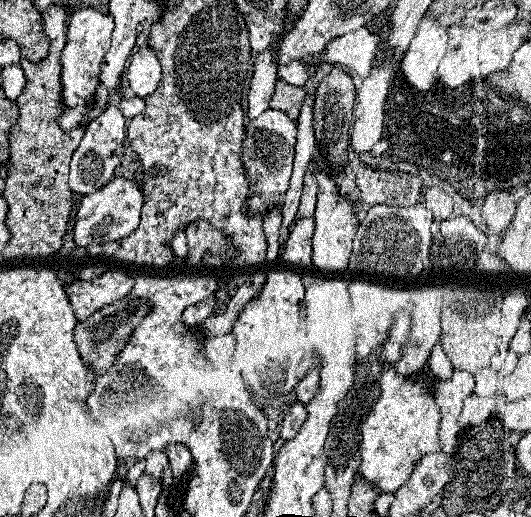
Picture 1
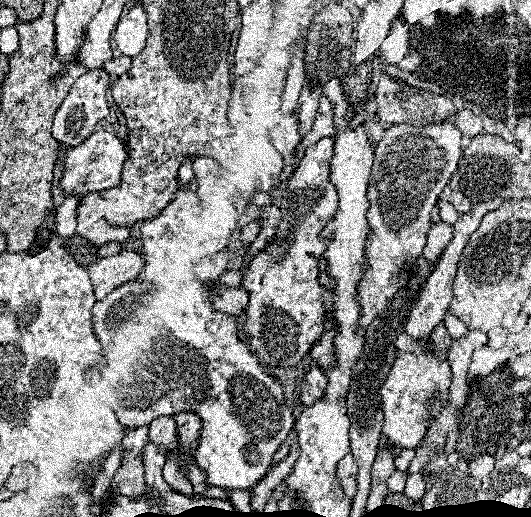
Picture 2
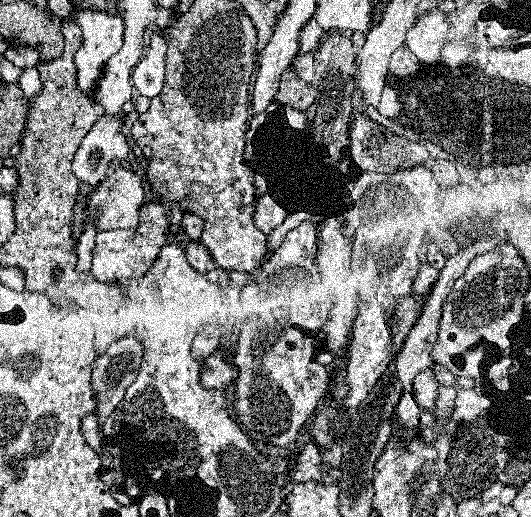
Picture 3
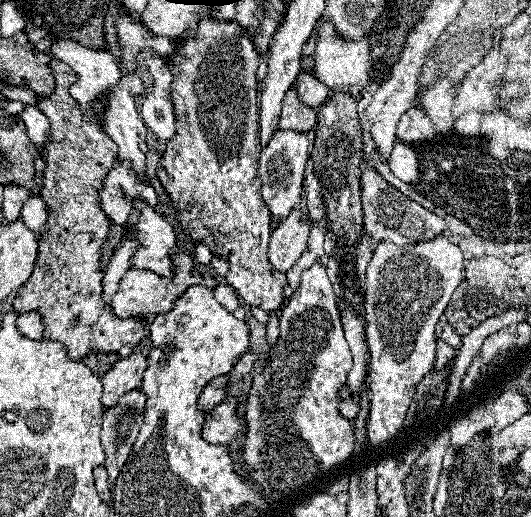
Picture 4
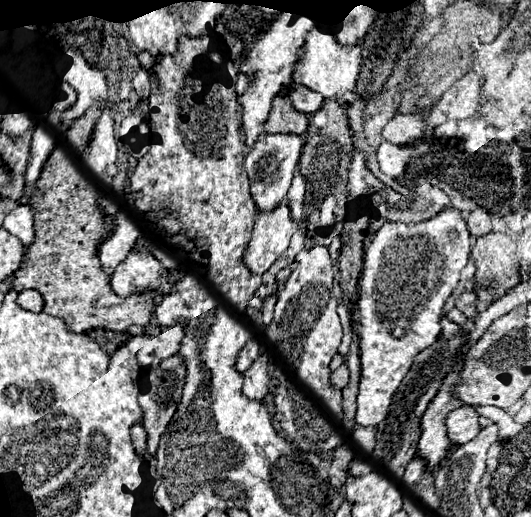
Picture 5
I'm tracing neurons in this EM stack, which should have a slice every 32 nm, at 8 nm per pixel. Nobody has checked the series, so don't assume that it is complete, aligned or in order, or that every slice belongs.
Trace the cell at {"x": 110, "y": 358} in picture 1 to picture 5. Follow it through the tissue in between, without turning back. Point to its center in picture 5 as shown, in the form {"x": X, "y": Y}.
{"x": 161, "y": 389}

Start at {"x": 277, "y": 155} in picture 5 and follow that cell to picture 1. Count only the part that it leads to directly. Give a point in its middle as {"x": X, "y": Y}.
{"x": 268, "y": 157}

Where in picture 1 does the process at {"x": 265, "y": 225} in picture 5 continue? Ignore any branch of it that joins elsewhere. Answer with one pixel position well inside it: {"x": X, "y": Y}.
{"x": 272, "y": 224}

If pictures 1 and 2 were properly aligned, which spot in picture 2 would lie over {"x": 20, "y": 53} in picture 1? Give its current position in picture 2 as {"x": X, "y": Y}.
{"x": 14, "y": 13}

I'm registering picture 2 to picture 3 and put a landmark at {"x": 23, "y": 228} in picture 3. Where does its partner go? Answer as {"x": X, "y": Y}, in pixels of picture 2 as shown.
{"x": 6, "y": 190}

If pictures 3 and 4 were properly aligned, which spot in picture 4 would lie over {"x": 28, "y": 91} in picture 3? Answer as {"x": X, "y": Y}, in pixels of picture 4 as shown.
{"x": 31, "y": 124}

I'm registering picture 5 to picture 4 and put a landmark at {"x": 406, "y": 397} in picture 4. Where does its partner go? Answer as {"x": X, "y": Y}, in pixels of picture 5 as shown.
{"x": 403, "y": 367}

